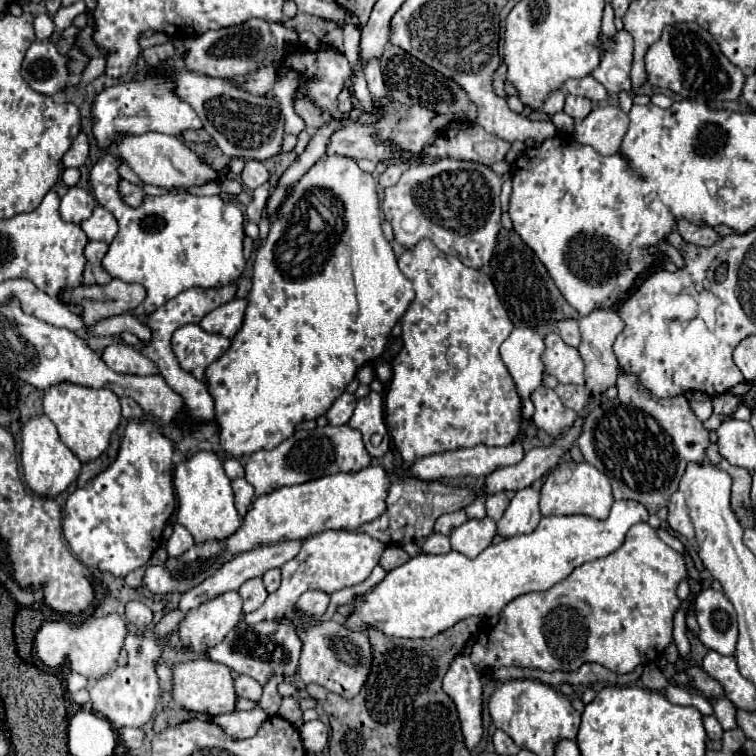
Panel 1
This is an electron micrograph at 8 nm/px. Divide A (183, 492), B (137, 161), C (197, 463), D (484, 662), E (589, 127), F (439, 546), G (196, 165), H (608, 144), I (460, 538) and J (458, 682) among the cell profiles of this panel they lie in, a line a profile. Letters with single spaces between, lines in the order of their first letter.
A C
B G
D
E H
F
I
J

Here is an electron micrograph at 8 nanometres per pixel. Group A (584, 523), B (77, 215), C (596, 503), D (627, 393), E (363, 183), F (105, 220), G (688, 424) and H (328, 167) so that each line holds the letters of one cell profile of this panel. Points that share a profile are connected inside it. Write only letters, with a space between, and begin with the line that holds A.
A
B
C
D G
E H
F

